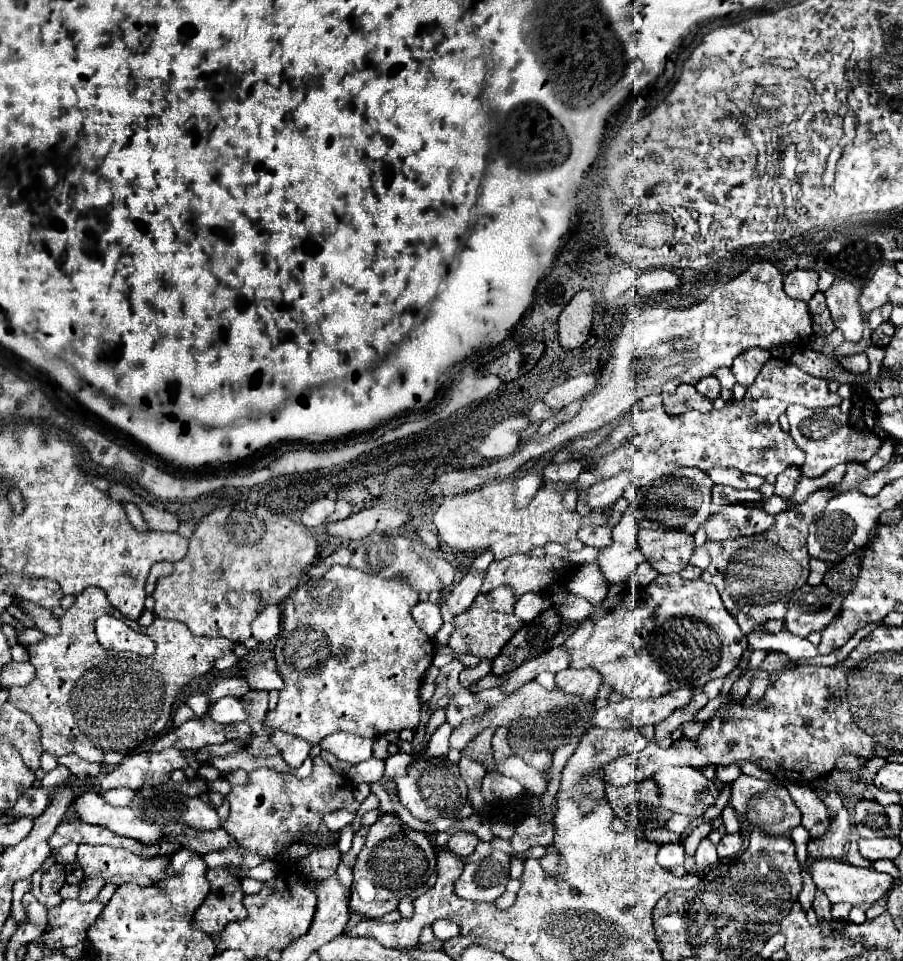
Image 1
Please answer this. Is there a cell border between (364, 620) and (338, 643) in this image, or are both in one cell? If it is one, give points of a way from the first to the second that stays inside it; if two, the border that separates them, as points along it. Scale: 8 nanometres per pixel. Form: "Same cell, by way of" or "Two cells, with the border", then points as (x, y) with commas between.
Same cell, by way of (349, 629)

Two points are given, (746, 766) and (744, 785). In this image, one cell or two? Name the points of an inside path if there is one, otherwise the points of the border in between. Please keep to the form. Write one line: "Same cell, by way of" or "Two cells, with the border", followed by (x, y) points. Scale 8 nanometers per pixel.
Two cells, with the border (742, 773), (747, 774), (748, 776), (754, 776), (754, 778), (758, 778), (758, 780), (766, 780), (771, 782)

